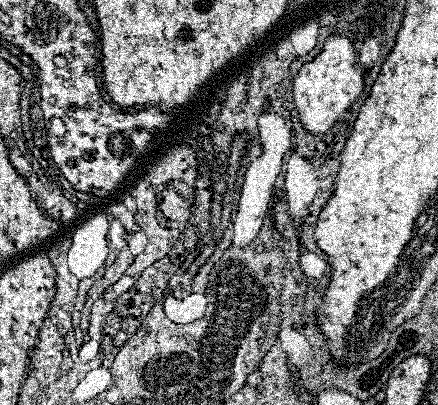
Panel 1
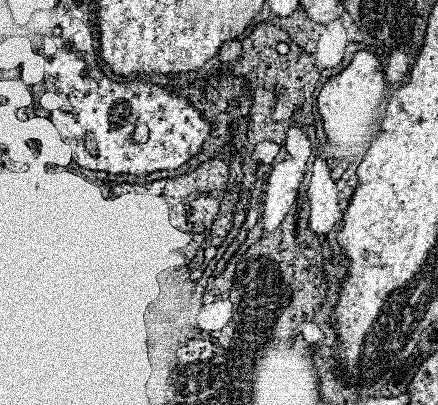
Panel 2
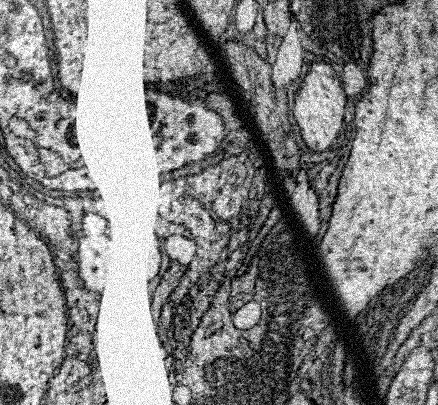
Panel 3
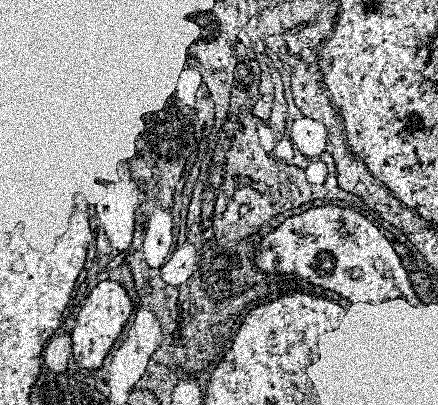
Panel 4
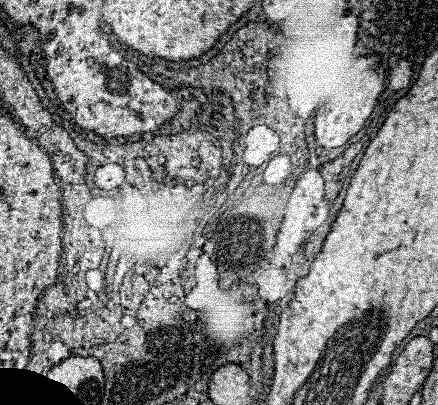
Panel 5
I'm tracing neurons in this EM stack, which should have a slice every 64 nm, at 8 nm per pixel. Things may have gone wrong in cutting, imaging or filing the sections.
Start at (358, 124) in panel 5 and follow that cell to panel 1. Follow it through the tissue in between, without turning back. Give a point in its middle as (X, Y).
(323, 92)

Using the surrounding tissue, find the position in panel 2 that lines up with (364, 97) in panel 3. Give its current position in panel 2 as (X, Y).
(400, 94)

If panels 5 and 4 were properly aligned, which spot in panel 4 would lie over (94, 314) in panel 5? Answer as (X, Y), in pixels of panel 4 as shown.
(273, 37)

